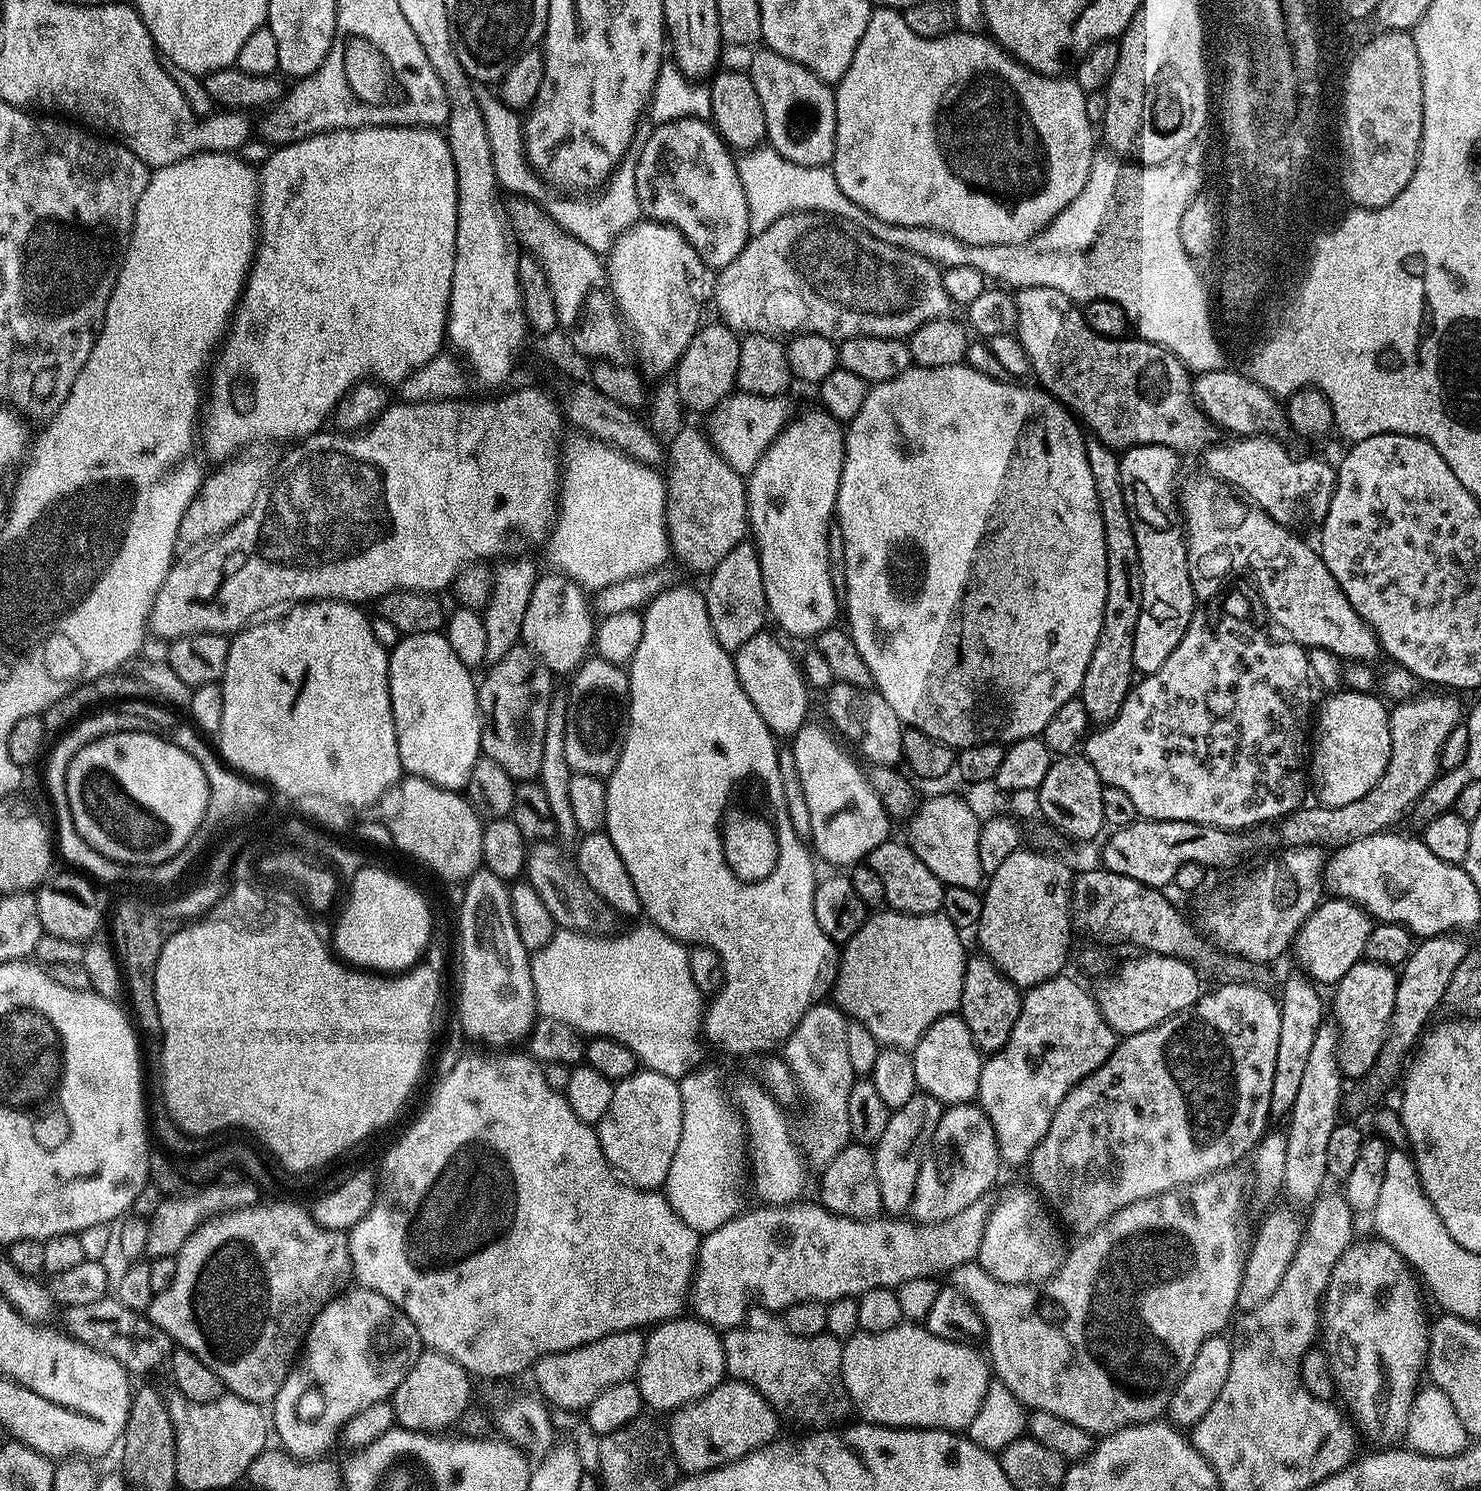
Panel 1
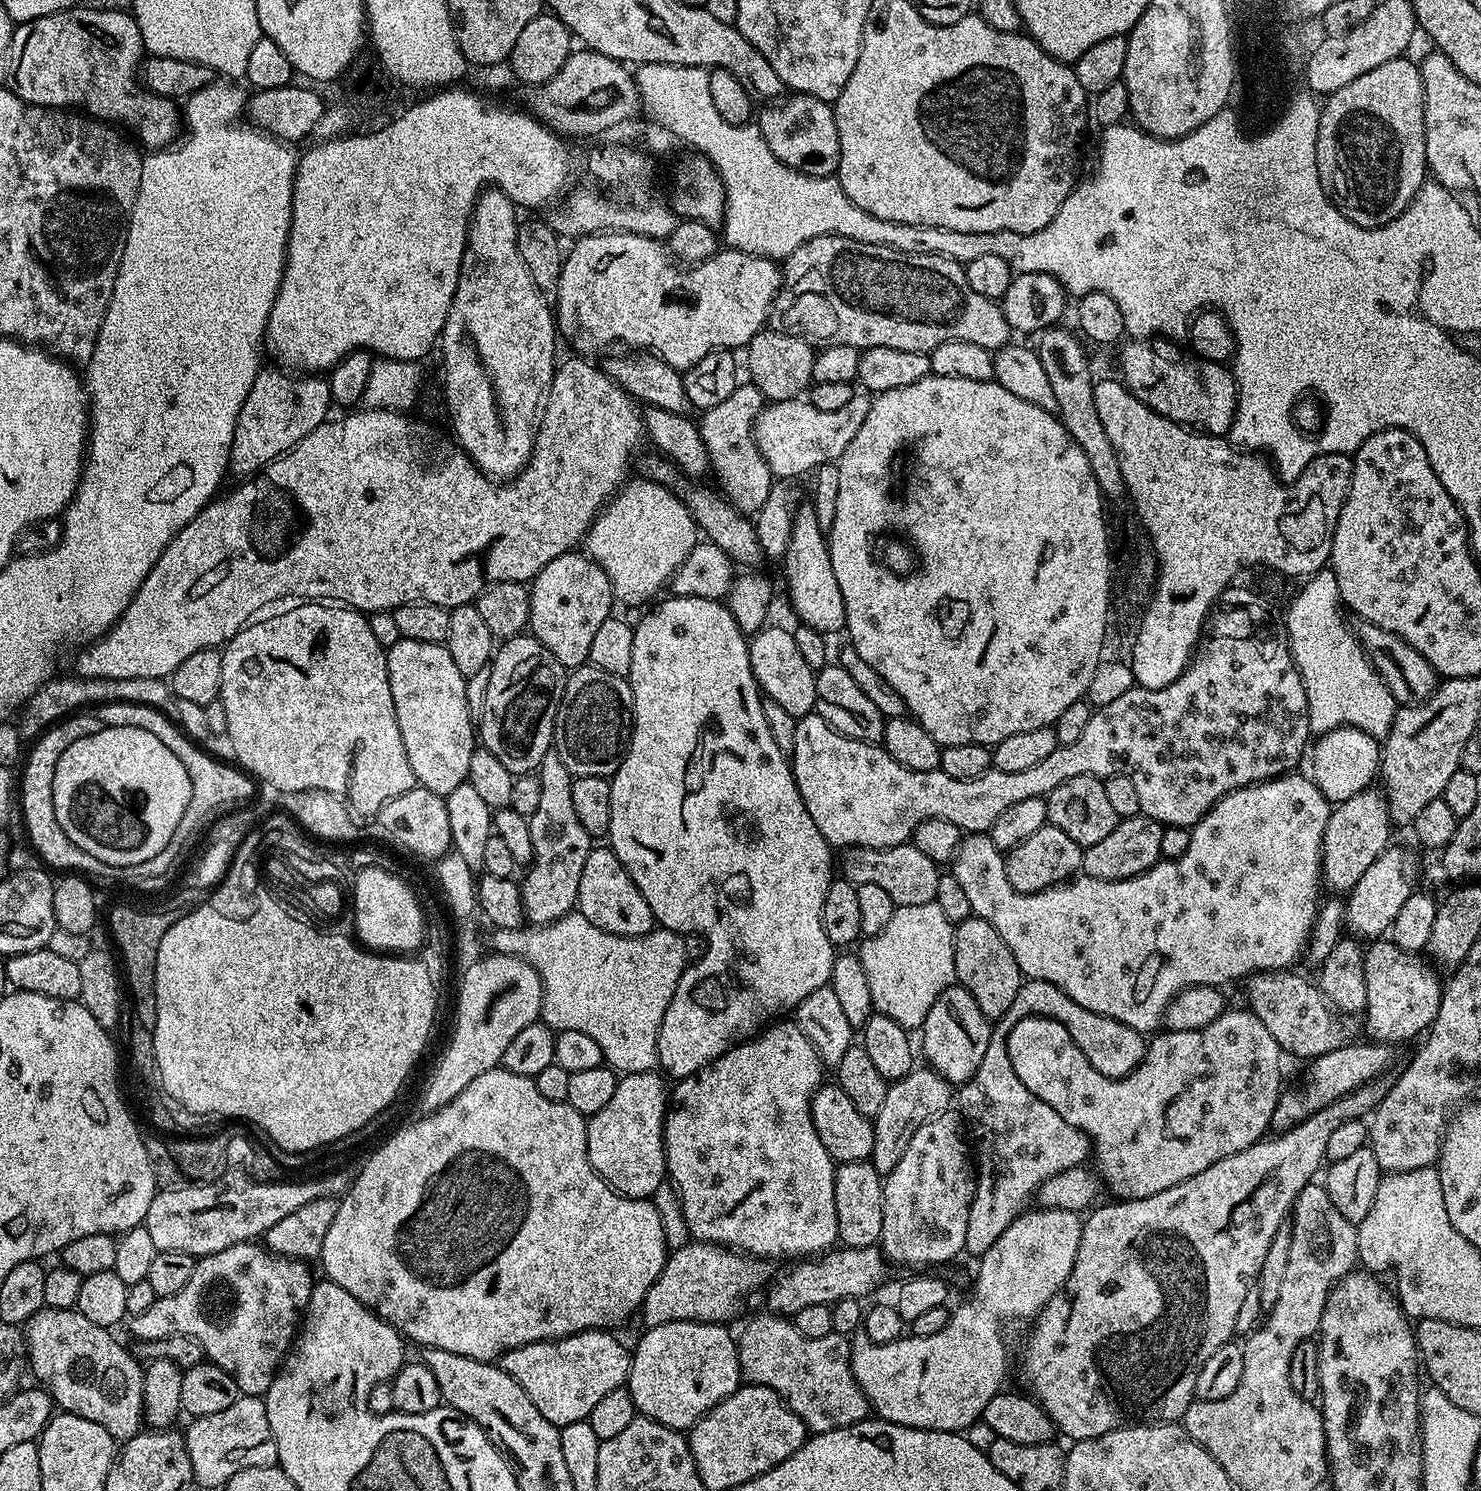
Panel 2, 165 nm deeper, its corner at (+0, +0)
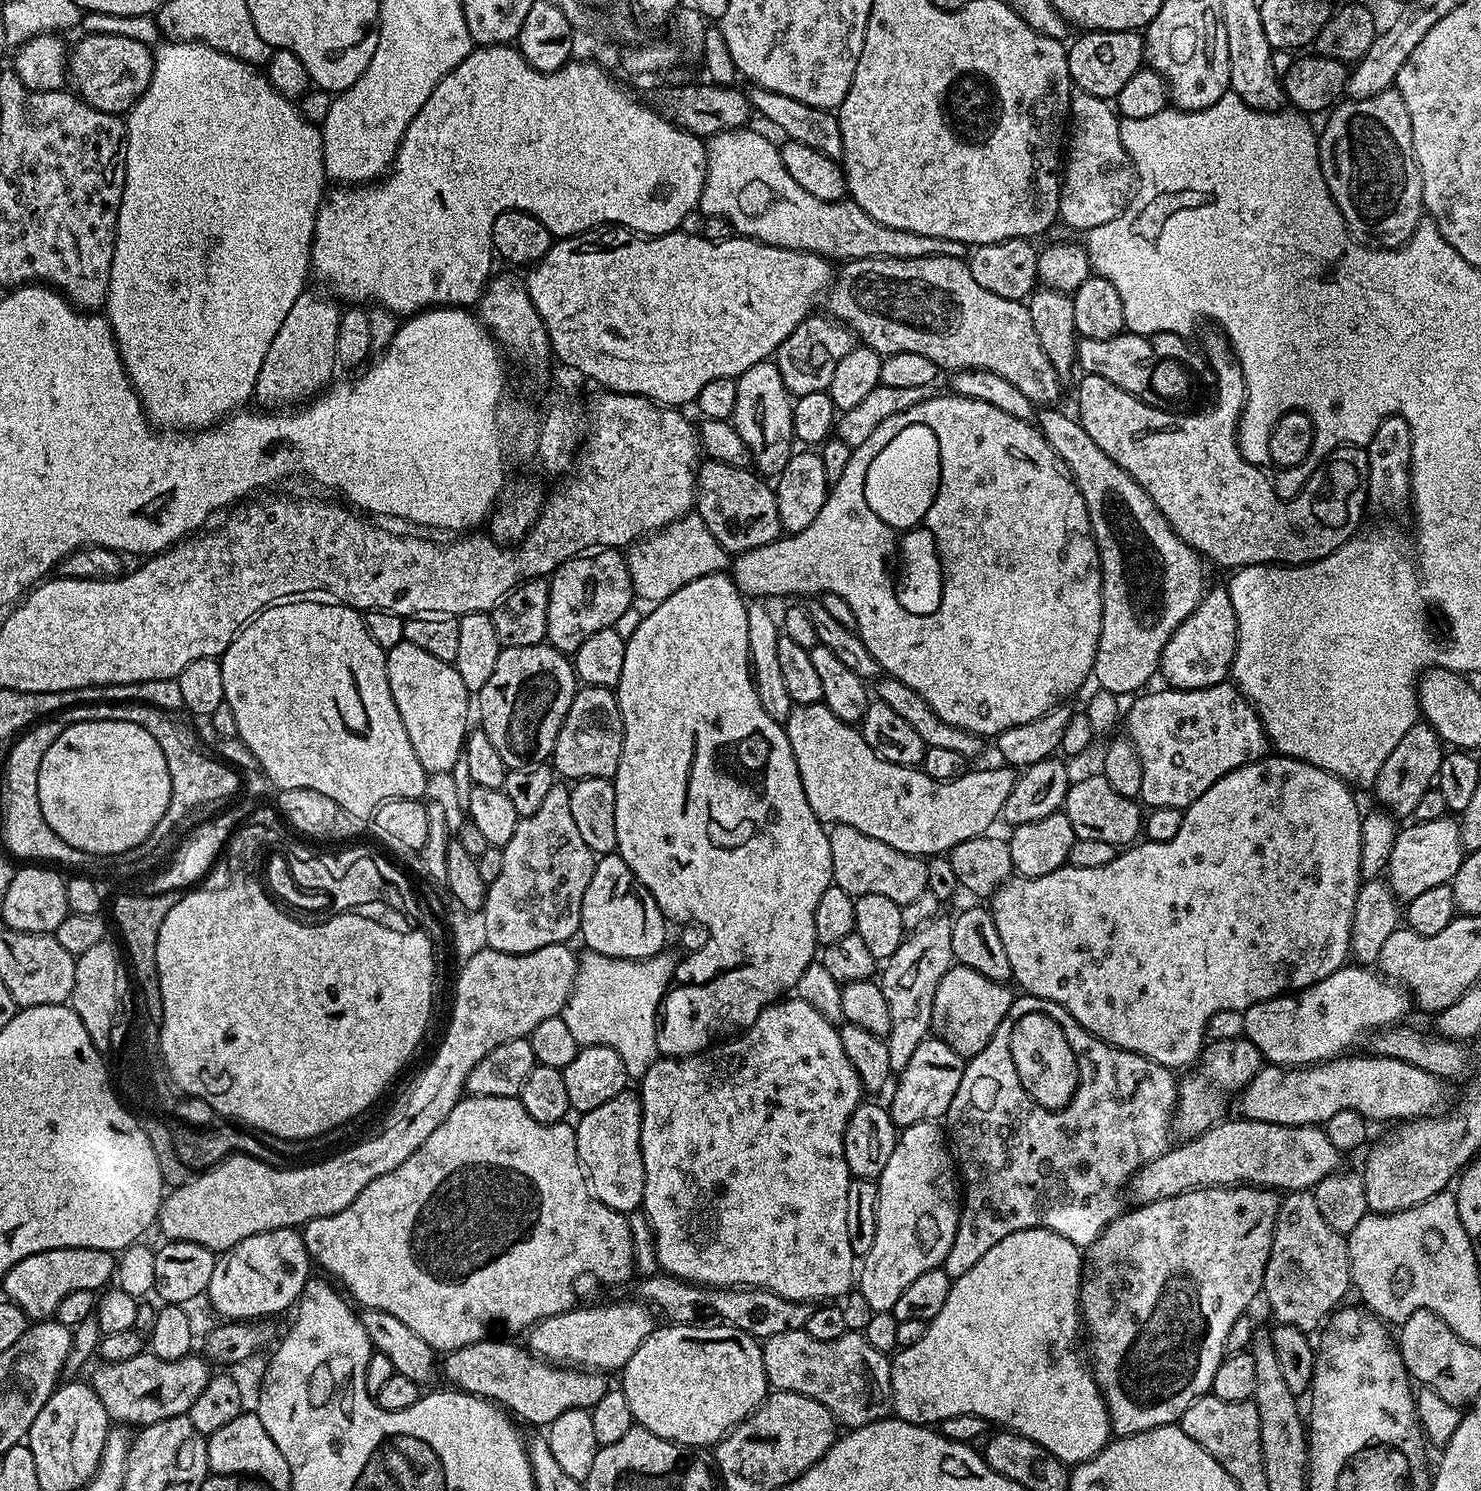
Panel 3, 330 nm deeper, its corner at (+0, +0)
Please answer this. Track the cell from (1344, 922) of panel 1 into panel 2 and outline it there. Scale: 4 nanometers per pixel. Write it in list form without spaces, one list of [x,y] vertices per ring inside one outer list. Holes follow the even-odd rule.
[[[1389,846],[1384,849],[1379,858],[1358,878],[1358,882],[1347,893],[1344,906],[1344,922],[1347,931],[1356,938],[1380,938],[1388,931],[1388,927],[1394,922],[1398,910],[1406,898],[1410,898],[1414,891],[1416,880],[1416,856],[1408,848],[1395,848]]]

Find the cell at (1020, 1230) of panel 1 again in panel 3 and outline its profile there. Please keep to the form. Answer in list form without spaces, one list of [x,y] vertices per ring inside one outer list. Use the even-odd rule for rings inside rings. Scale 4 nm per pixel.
[[[1035,1228],[1034,1230],[1018,1230],[1018,1234],[1009,1234],[998,1242],[998,1246],[990,1246],[982,1258],[978,1258],[975,1266],[970,1266],[966,1274],[952,1281],[952,1289],[943,1304],[942,1310],[933,1320],[927,1321],[928,1329],[922,1334],[922,1342],[914,1342],[914,1346],[900,1348],[891,1357],[892,1365],[892,1412],[899,1419],[911,1424],[925,1426],[939,1425],[941,1420],[954,1418],[958,1414],[970,1414],[982,1418],[989,1425],[999,1426],[1009,1432],[1017,1432],[1050,1450],[1054,1458],[1063,1464],[1075,1466],[1094,1458],[1108,1444],[1113,1435],[1112,1423],[1106,1410],[1106,1402],[1102,1398],[1096,1378],[1092,1375],[1089,1361],[1080,1353],[1080,1336],[1082,1340],[1082,1317],[1080,1314],[1080,1275],[1084,1272],[1084,1261],[1081,1249],[1076,1247],[1070,1238],[1062,1238],[1062,1234],[1054,1234],[1054,1230]]]

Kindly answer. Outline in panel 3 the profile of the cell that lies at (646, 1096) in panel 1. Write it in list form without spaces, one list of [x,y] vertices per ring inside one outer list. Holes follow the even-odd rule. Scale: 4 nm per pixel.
[[[635,1091],[619,1092],[598,1110],[590,1110],[575,1121],[576,1153],[584,1169],[588,1187],[596,1199],[615,1212],[635,1212],[644,1203],[644,1167],[642,1166],[642,1106]]]

